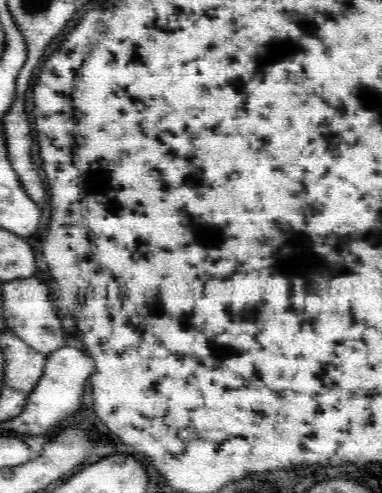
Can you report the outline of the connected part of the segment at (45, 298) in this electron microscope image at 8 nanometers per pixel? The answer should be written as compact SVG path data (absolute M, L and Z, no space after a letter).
M32 276L3 281L1 289L6 328L12 331L17 338L44 355L49 355L52 351L58 350L58 347L69 344L66 330L61 324L60 317L56 315L56 306L52 305L50 290L46 288L46 284L42 284L40 280Z

